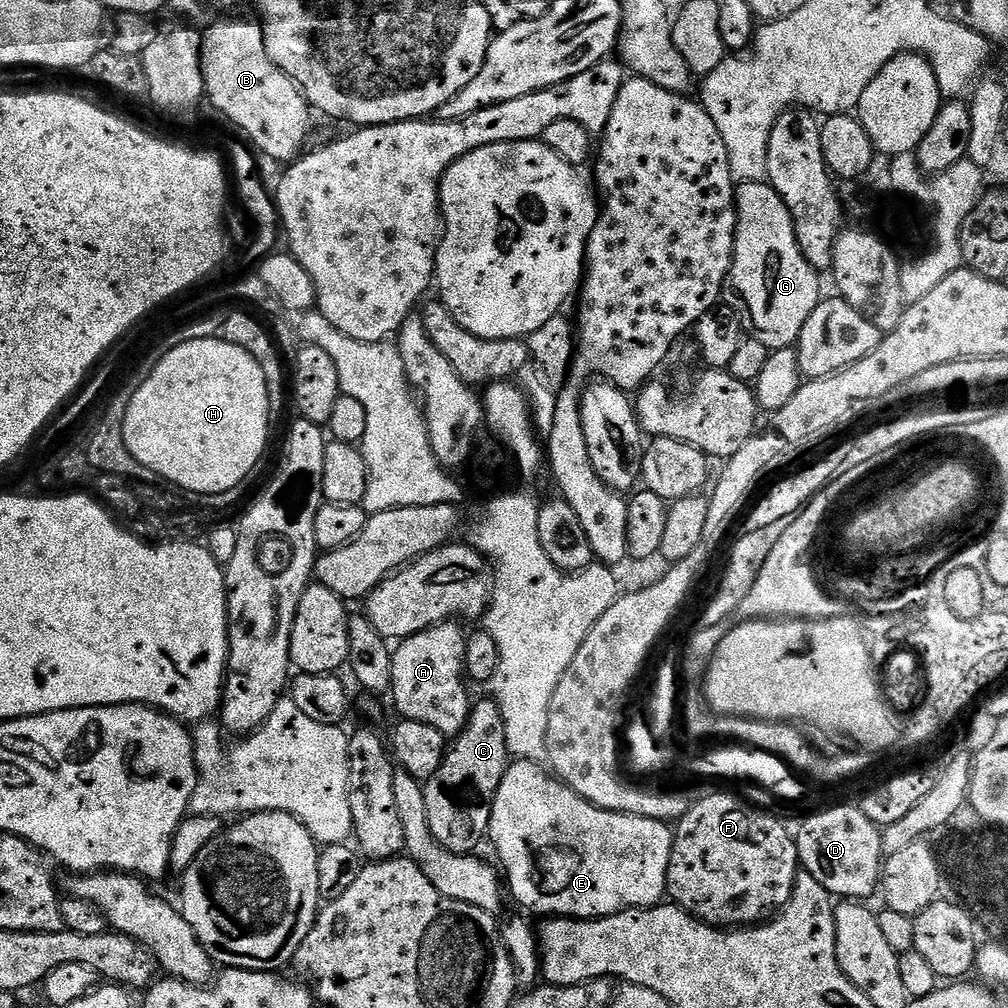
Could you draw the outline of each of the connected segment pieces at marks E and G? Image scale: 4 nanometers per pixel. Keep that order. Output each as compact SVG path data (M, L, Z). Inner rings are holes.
M516 760L509 763L506 774L500 783L500 789L492 803L492 817L488 823L488 836L490 844L496 847L500 855L499 867L508 871L506 876L506 888L512 891L512 896L524 908L537 912L540 918L571 918L573 920L597 920L603 916L613 916L619 912L625 912L628 908L654 908L665 899L668 891L668 867L670 866L670 854L672 853L672 842L674 832L669 825L651 820L650 818L638 818L630 814L618 814L607 812L598 806L594 806L588 800L584 800L575 790L568 787L563 780L555 775L543 772L539 763L531 760Z
M767 182L739 185L736 190L736 245L732 268L728 272L726 304L739 314L745 329L751 330L751 339L762 342L769 350L793 347L802 334L802 326L806 326L806 318L814 314L821 302L820 280L821 273L813 270L806 258L802 258L792 215L784 199Z

